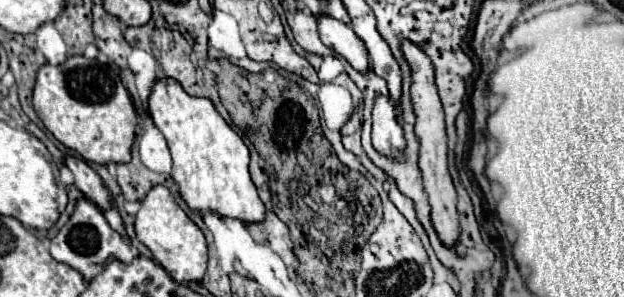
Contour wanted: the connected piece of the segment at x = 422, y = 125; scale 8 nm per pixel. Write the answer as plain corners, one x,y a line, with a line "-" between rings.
403,40
401,52
411,66
411,104
415,112
415,136
419,138
419,170
423,174
423,186
431,204
433,226
443,240
443,244
453,246
459,238
459,214
457,214
457,194
447,170
447,134
445,134
445,112
435,86
433,64
425,52
421,52
413,42

